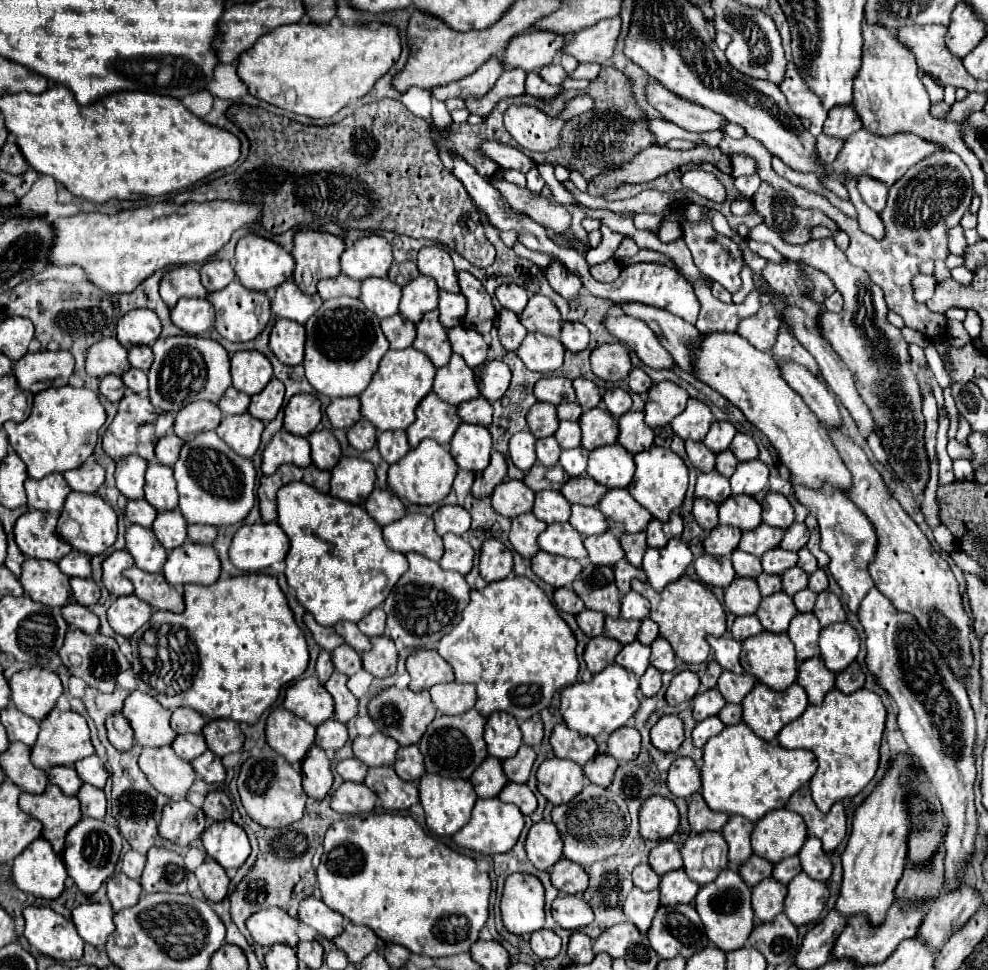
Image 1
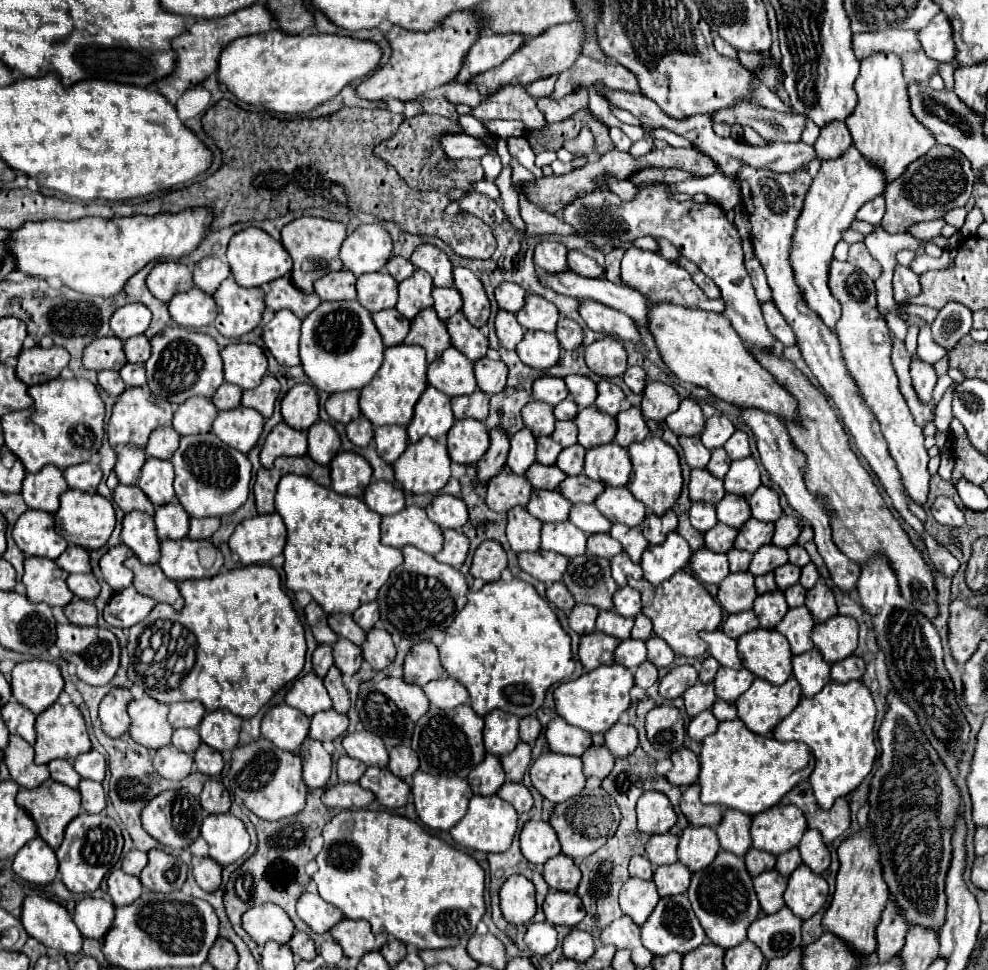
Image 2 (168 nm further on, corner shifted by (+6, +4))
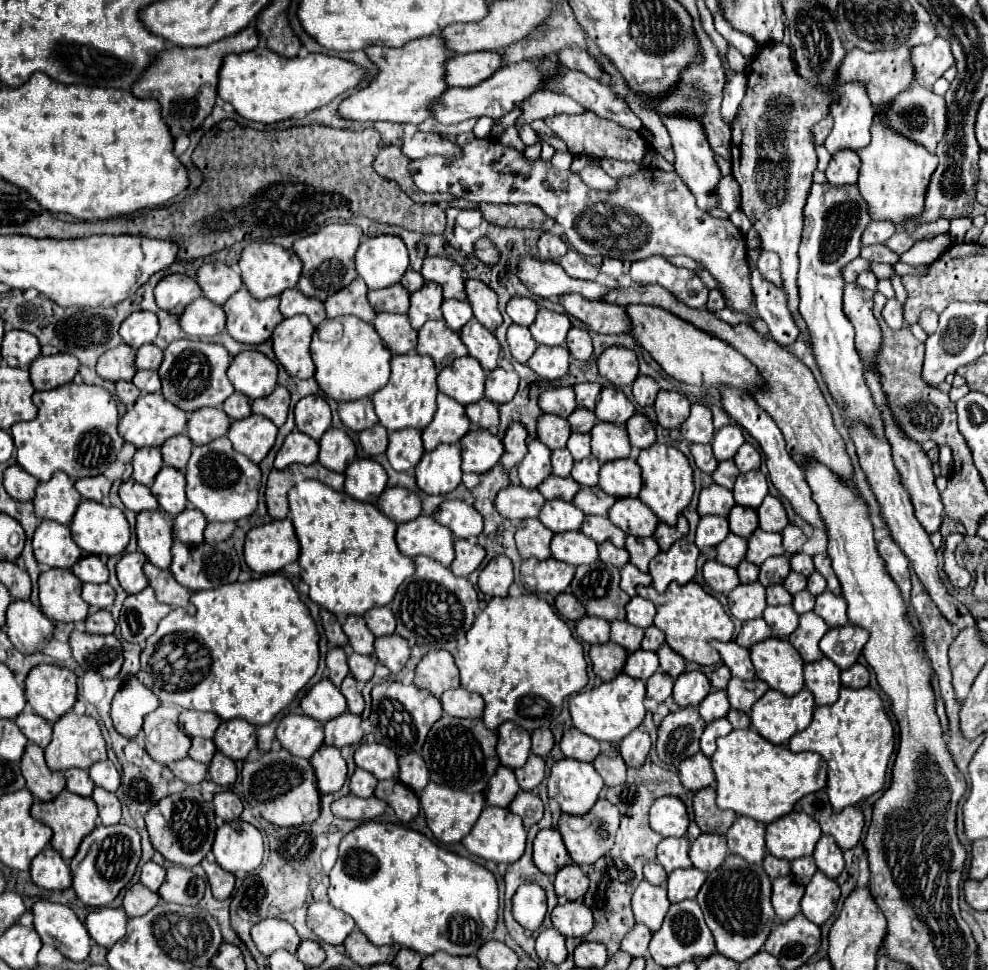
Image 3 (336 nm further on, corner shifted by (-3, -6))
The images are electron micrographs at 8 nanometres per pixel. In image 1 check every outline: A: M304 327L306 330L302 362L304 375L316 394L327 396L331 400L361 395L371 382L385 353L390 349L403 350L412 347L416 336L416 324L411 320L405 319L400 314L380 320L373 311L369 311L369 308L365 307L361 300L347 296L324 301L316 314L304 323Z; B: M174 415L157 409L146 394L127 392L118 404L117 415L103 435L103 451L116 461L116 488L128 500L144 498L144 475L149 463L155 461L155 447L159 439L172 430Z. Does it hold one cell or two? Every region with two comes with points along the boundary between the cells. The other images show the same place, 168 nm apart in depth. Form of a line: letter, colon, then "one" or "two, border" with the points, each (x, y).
A: two, border (380, 320), (380, 329), (390, 348)
B: two, border (116, 462), (124, 456), (132, 454), (140, 456), (148, 463)

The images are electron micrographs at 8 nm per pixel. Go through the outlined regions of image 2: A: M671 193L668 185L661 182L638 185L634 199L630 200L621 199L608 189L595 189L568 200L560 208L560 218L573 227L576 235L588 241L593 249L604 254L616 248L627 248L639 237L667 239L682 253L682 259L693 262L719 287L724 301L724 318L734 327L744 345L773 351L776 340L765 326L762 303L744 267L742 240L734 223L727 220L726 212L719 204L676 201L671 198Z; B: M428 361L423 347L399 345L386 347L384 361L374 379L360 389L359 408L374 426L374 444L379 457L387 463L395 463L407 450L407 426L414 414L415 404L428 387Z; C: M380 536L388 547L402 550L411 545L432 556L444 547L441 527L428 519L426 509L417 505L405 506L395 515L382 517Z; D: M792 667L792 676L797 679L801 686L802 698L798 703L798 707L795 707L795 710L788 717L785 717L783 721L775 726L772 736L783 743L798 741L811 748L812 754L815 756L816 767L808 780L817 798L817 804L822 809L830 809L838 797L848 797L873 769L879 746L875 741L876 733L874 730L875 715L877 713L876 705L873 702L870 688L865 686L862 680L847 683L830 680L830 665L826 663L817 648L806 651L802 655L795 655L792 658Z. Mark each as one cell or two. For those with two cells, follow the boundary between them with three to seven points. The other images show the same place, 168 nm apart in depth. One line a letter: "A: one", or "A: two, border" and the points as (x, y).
A: one
B: two, border (406, 426), (382, 424), (374, 428)
C: one
D: two, border (829, 679), (812, 696), (802, 697)

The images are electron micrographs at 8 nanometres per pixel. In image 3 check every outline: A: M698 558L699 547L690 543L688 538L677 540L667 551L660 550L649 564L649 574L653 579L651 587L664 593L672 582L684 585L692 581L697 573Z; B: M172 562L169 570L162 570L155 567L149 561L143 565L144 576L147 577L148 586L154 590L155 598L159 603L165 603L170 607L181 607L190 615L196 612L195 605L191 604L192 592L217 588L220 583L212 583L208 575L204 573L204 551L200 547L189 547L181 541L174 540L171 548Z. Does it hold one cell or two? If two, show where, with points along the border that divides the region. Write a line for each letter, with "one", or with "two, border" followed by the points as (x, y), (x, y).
A: one
B: two, border (169, 570), (177, 582), (193, 591)

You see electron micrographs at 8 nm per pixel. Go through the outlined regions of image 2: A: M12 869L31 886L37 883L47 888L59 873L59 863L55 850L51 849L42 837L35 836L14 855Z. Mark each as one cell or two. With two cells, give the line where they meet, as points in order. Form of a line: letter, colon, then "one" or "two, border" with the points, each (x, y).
A: one

